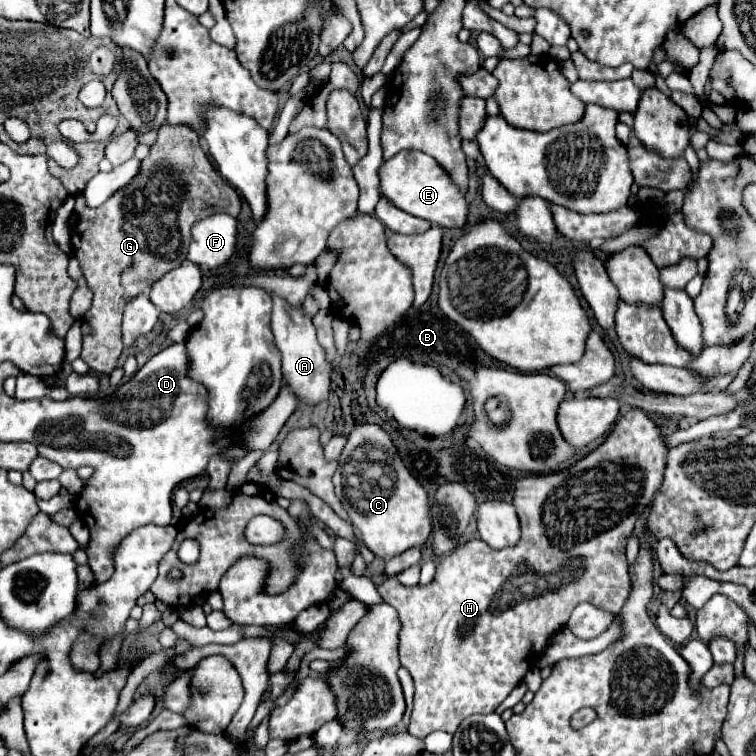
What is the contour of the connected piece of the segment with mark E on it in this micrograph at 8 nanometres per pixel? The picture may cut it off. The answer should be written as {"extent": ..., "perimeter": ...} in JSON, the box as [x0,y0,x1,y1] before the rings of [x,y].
{"extent":[380,151,468,227],"perimeter":[[[400,151],[380,169],[380,195],[388,197],[402,211],[436,223],[440,227],[464,227],[468,221],[468,201],[464,191],[452,183],[448,171],[430,155],[422,151]]]}

